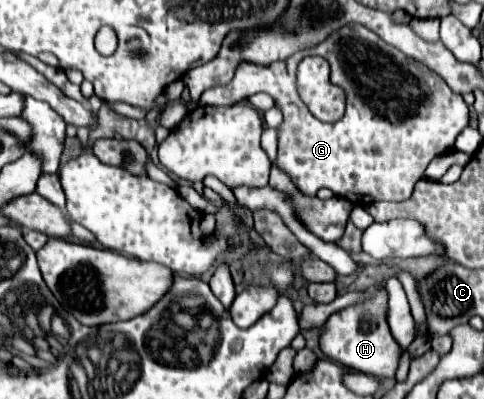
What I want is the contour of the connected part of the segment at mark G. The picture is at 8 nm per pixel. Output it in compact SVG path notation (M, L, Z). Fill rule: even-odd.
M360 24L344 26L338 32L330 34L326 42L318 44L316 48L302 50L282 62L274 62L268 66L240 64L240 70L236 70L232 82L224 86L224 98L216 98L216 106L232 106L246 96L258 92L270 94L284 114L284 122L278 128L280 140L276 166L290 176L290 180L294 182L294 186L298 186L298 190L302 190L302 194L314 196L320 188L330 188L336 196L342 196L356 206L368 206L370 202L378 200L400 202L410 198L414 184L424 178L424 170L430 160L450 152L454 148L456 136L468 126L468 106L460 94L454 94L448 84L428 66L404 56L400 50L382 42L374 32ZM312 54L328 60L330 82L344 88L346 92L346 114L334 124L326 124L314 118L298 94L296 68L304 56Z

